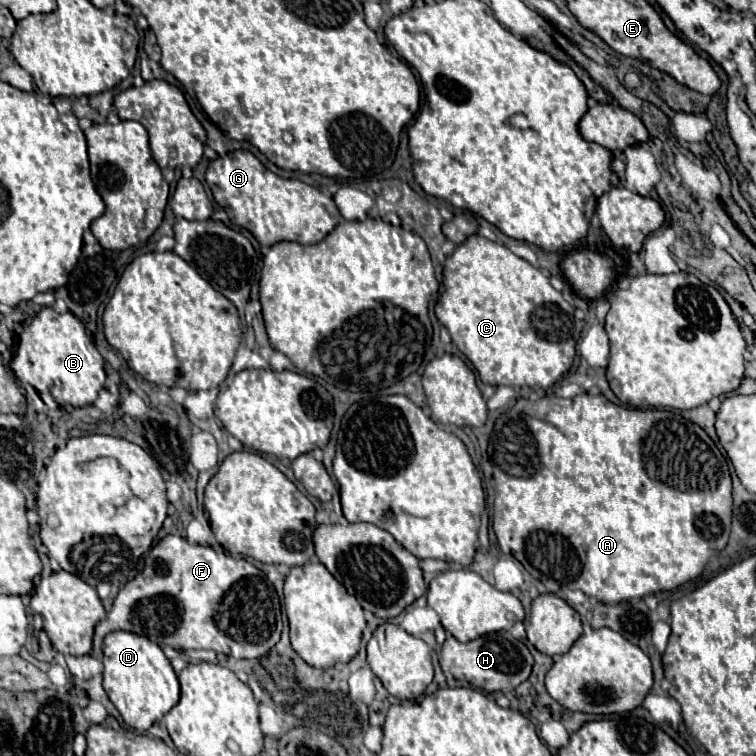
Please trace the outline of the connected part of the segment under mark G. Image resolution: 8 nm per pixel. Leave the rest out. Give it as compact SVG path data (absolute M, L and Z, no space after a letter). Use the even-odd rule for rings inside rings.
M234 151L214 159L206 171L206 181L216 203L230 213L238 227L248 229L260 245L274 245L280 241L314 245L342 221L330 195L302 181L274 175L250 151Z

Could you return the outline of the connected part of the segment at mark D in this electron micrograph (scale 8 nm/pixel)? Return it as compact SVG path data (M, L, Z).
M112 631L104 637L104 689L130 729L146 731L180 699L180 683L162 649L144 635Z

